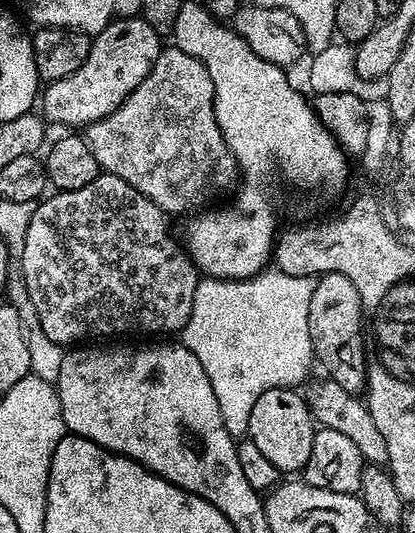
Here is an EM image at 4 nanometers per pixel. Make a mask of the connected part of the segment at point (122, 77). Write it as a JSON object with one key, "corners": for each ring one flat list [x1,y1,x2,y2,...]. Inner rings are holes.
{"corners":[[142,16,112,21,94,34,85,63,81,63,81,67,77,67,73,75,60,81,52,81,42,90,42,116,48,122,56,121,59,125,80,127,105,119,149,75,149,71,161,56,159,41,161,35,153,31,153,27,149,27,149,23]]}

